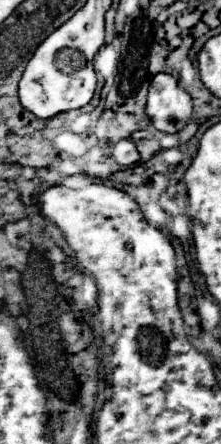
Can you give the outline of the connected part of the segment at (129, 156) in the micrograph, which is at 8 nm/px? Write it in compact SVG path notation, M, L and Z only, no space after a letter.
M126 138L121 139L114 145L112 157L121 166L128 167L139 162L141 159L134 142Z

